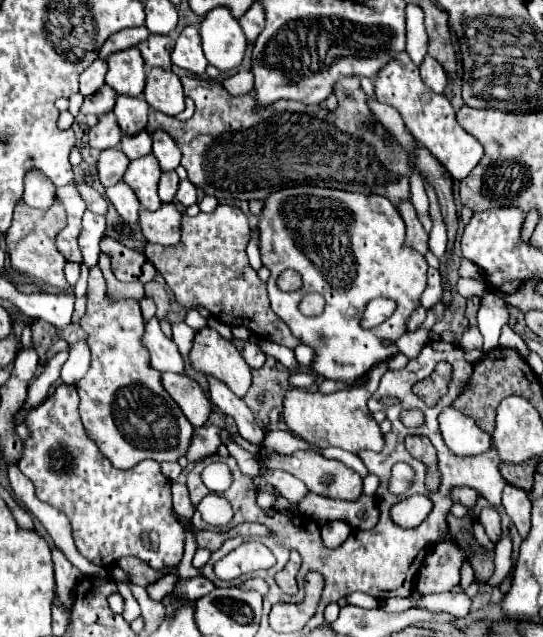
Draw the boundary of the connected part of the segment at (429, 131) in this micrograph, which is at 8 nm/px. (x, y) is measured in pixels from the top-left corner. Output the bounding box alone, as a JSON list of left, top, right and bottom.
[374,52,484,180]

